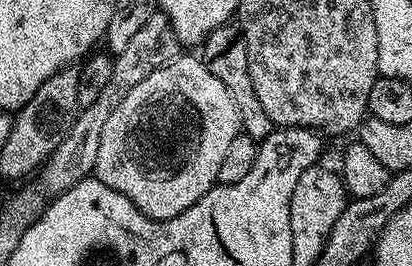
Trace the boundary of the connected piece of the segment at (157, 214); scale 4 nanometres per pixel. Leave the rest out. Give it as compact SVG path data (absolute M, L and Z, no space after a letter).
M178 55L163 67L151 71L151 75L147 75L147 79L143 79L143 83L131 87L131 91L127 91L127 95L123 95L123 103L119 103L119 107L115 107L115 111L111 111L111 115L103 127L103 136L99 139L99 159L95 163L93 173L97 180L107 183L107 187L111 187L111 191L119 191L119 195L127 195L127 199L131 199L131 203L135 203L135 207L139 207L139 211L143 215L156 221L175 219L179 215L183 215L183 211L187 211L187 207L195 207L195 203L199 203L199 199L203 199L203 195L207 195L207 191L211 191L214 185L218 184L219 167L223 164L223 158L225 158L231 142L235 140L235 135L240 133L239 107L235 107L235 99L231 95L231 91L227 87L223 87L223 83L219 79L215 79L215 75L211 75L211 71L207 71L200 56Z

